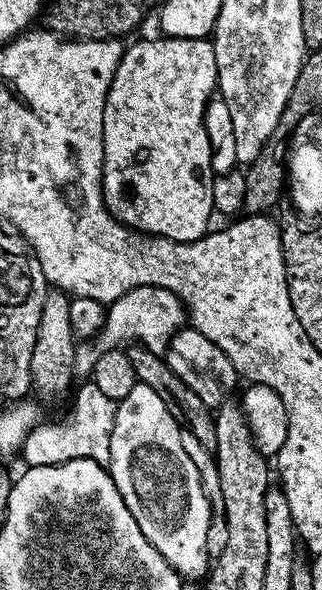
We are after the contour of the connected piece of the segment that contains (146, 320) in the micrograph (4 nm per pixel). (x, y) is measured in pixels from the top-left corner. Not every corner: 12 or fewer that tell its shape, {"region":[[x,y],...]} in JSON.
{"region":[[140,285],[108,304],[104,325],[78,342],[74,372],[107,351],[162,354],[187,323],[166,288]]}

